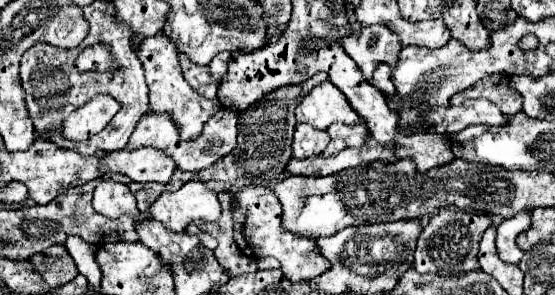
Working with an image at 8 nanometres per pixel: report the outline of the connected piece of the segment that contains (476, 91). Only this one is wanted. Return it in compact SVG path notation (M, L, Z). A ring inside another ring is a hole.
M495 74L479 80L479 84L473 84L465 92L455 94L451 98L451 104L461 104L467 98L487 98L497 104L507 116L521 112L521 96L509 86L509 76L505 74Z

